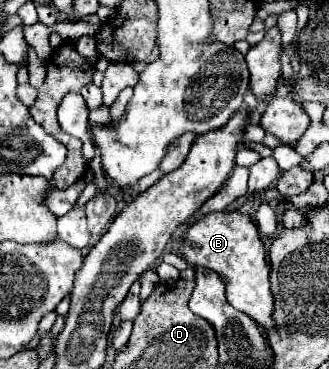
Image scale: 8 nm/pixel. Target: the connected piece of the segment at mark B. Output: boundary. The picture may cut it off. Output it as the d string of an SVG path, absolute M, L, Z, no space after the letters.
M215 212L189 224L183 234L181 254L191 266L205 266L221 276L227 286L227 302L251 316L265 330L277 328L273 320L273 294L269 284L271 266L265 260L265 246L251 216L237 212Z

